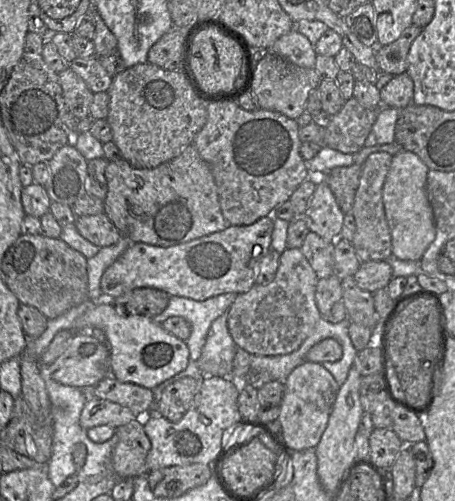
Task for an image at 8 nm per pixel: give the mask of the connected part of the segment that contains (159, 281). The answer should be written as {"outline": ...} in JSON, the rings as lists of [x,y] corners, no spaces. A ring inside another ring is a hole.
{"outline":[[[267,216],[250,225],[228,225],[224,230],[170,247],[132,242],[101,276],[100,289],[104,300],[112,303],[115,298],[136,288],[155,288],[169,296],[186,297],[196,301],[225,293],[247,292],[255,284],[260,261],[271,249],[273,228],[273,216]]]}

